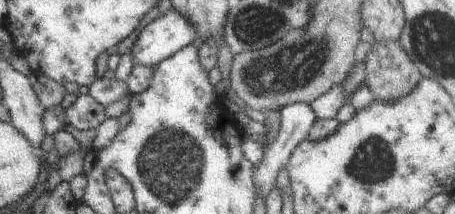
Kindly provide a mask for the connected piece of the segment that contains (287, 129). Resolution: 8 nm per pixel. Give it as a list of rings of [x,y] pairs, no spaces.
[[[307,103],[290,104],[280,112],[280,131],[269,145],[264,144],[263,158],[253,167],[255,189],[265,198],[277,185],[278,171],[286,167],[294,148],[307,139],[309,129],[317,119]]]

